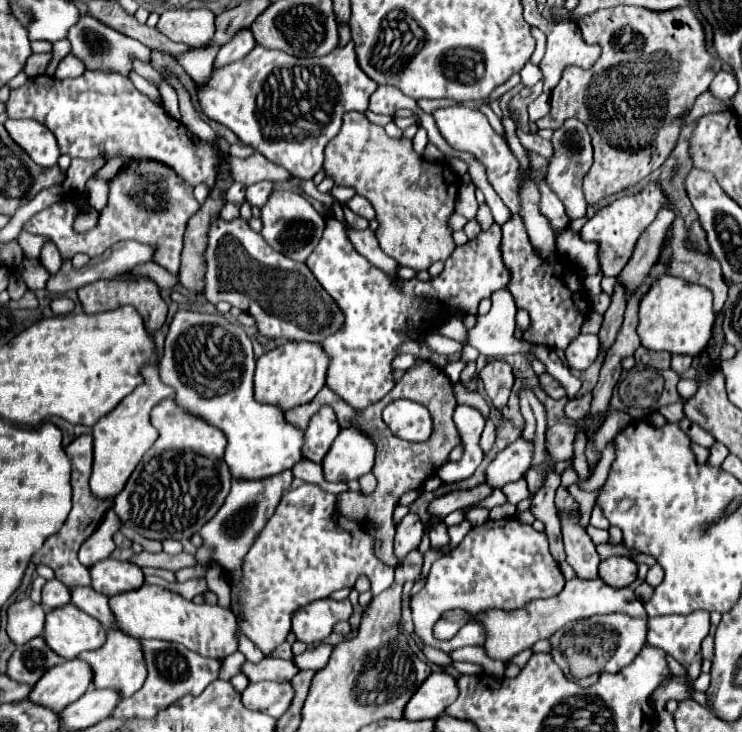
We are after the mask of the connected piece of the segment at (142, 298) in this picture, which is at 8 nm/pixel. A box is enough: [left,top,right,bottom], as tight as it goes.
[77,273,167,333]

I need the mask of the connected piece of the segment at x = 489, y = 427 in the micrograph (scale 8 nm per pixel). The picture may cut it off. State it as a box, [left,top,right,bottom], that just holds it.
[479,420,497,453]

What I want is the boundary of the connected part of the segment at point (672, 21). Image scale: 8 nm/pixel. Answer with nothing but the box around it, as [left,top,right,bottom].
[537,5,721,207]

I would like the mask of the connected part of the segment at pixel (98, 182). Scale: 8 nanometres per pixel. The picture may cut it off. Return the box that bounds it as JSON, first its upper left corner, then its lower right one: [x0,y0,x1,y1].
[85,175,107,209]

